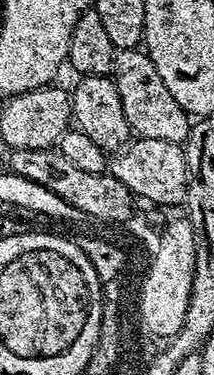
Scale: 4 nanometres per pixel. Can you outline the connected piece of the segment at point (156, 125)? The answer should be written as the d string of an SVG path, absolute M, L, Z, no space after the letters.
M132 49L130 51L123 51L120 54L120 58L116 60L116 66L118 62L118 68L116 72L114 72L114 79L115 82L118 86L118 90L121 93L121 100L122 103L124 104L124 112L126 119L129 120L130 122L130 127L131 129L141 138L146 138L146 139L156 139L156 140L167 140L169 143L176 143L176 144L182 144L185 143L185 139L189 136L190 134L190 122L192 122L191 117L186 113L186 110L183 109L183 107L179 104L177 100L175 100L175 96L171 94L170 90L168 90L168 86L164 84L163 77L160 76L159 69L156 68L155 62L150 58L149 53L146 53L145 51L142 50L137 50L137 49Z

